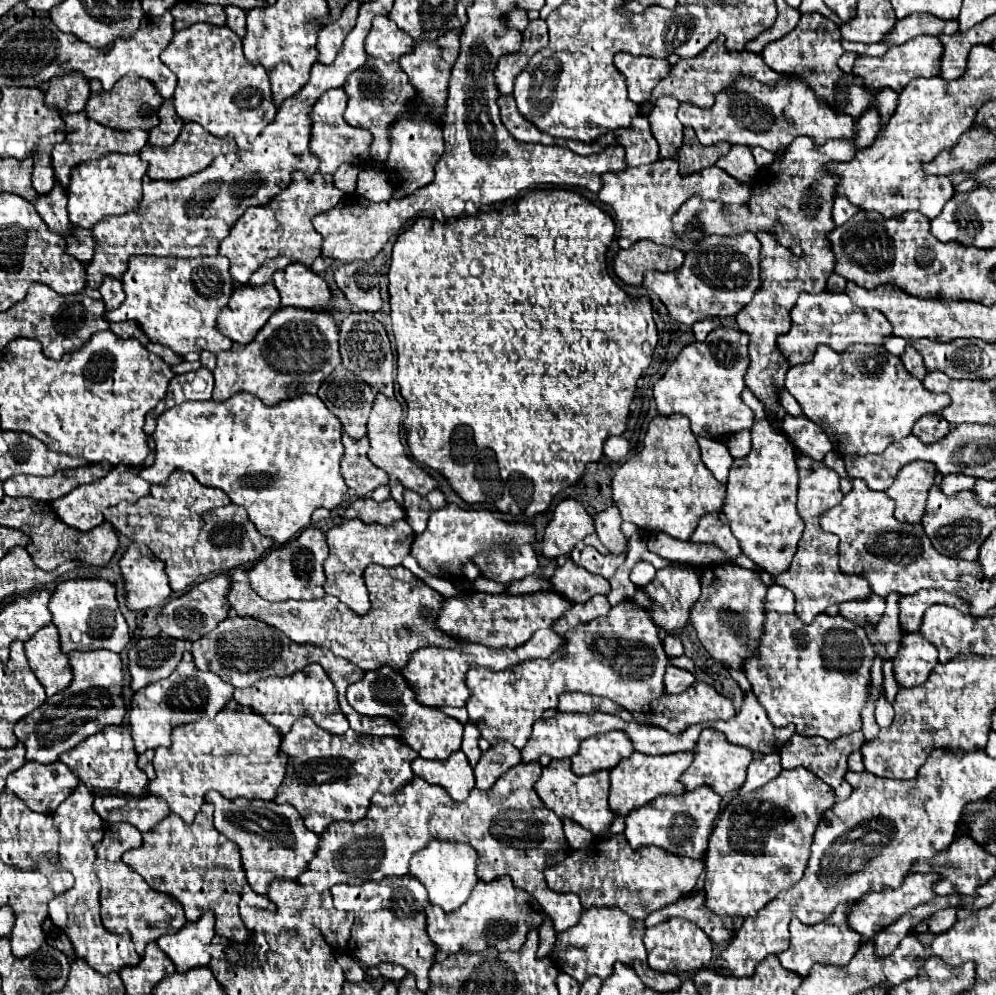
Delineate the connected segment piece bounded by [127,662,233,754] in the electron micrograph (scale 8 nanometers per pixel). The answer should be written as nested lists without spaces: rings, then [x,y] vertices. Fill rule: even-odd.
[[[179,662],[179,666],[169,678],[147,684],[131,698],[127,722],[135,744],[135,752],[143,754],[149,748],[155,750],[159,746],[171,746],[171,730],[175,726],[195,720],[197,714],[215,718],[217,712],[231,700],[231,696],[233,696],[233,686],[221,682],[219,676],[197,670],[193,662]]]

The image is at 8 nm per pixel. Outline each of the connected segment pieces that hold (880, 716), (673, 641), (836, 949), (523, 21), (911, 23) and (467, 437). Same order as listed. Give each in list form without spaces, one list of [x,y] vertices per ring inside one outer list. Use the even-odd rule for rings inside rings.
[[[881,696],[881,698],[877,700],[875,718],[877,718],[877,724],[879,724],[881,728],[887,728],[887,726],[893,722],[893,706],[885,700],[885,696]]]
[[[667,634],[663,638],[663,650],[667,654],[667,658],[675,658],[675,656],[681,656],[683,654],[683,644],[681,644],[681,638],[677,634]]]
[[[847,904],[843,906],[837,906],[835,912],[815,924],[815,926],[803,926],[797,918],[791,920],[789,924],[789,932],[791,932],[791,940],[789,940],[789,948],[785,952],[779,952],[777,958],[779,962],[783,964],[783,968],[799,974],[801,978],[807,976],[807,972],[811,970],[813,964],[831,964],[831,966],[847,966],[847,962],[855,956],[855,952],[859,950],[859,942],[861,942],[861,936],[855,934],[849,926],[847,926],[847,916],[845,912],[849,910]]]
[[[513,10],[513,14],[509,16],[509,26],[515,26],[517,30],[525,30],[525,26],[529,24],[529,18],[527,18],[527,12],[525,10]]]
[[[911,14],[903,20],[897,20],[895,26],[885,34],[883,42],[893,46],[893,44],[903,44],[919,34],[931,34],[931,36],[941,36],[941,34],[955,34],[959,28],[957,20],[939,20],[931,18],[931,14]]]
[[[539,189],[527,191],[521,200],[515,200],[515,204],[505,206],[501,212],[491,210],[489,214],[481,214],[479,218],[459,218],[455,222],[437,222],[433,218],[417,218],[403,234],[399,234],[395,246],[393,246],[393,260],[391,260],[391,268],[389,268],[389,294],[391,294],[391,322],[393,322],[393,334],[395,334],[395,344],[397,344],[397,382],[399,382],[399,390],[401,396],[407,402],[407,418],[403,420],[403,428],[407,432],[407,444],[411,448],[411,454],[415,456],[417,462],[427,464],[429,468],[437,470],[443,478],[447,478],[449,486],[467,502],[467,504],[483,504],[487,502],[493,510],[497,512],[511,512],[515,518],[519,520],[531,520],[537,514],[543,514],[549,510],[551,500],[555,498],[555,494],[559,490],[563,490],[565,486],[577,484],[585,472],[585,466],[589,462],[599,462],[603,456],[603,444],[609,436],[613,434],[623,434],[625,426],[627,426],[627,418],[629,418],[629,404],[633,400],[635,394],[635,382],[637,378],[649,368],[651,360],[653,360],[653,350],[657,346],[657,328],[653,322],[653,314],[651,314],[651,302],[649,298],[645,298],[645,306],[639,306],[641,300],[635,300],[631,296],[627,296],[617,284],[615,280],[609,276],[607,270],[607,246],[611,244],[613,236],[615,236],[615,224],[611,220],[611,216],[607,216],[603,210],[599,210],[595,204],[591,204],[589,200],[585,200],[583,196],[579,196],[577,192],[569,192],[569,190],[549,190],[549,192],[541,192]]]

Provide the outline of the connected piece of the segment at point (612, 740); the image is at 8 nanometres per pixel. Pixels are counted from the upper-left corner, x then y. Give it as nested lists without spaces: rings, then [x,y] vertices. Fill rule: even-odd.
[[[615,730],[601,736],[585,738],[579,746],[579,754],[571,758],[571,770],[577,776],[585,776],[599,770],[615,768],[623,758],[633,754],[633,744],[627,734]]]

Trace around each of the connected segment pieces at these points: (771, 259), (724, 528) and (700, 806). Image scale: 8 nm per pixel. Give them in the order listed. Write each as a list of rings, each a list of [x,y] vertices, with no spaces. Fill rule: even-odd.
[[[801,136],[791,142],[791,146],[767,168],[765,176],[757,182],[755,194],[751,194],[749,208],[753,212],[777,212],[781,222],[795,226],[795,238],[801,240],[805,256],[795,258],[787,248],[783,248],[771,234],[757,234],[761,242],[761,270],[763,286],[759,294],[753,296],[749,306],[745,306],[737,316],[737,326],[741,332],[751,336],[749,342],[749,370],[745,374],[745,388],[759,398],[767,410],[769,422],[783,432],[785,408],[779,404],[779,392],[785,382],[785,374],[791,368],[787,358],[777,346],[777,336],[787,334],[791,328],[791,308],[795,306],[799,294],[819,294],[825,290],[825,282],[833,272],[835,258],[829,248],[827,232],[835,228],[831,218],[831,208],[835,200],[835,182],[831,174],[825,174],[821,166],[829,162],[847,162],[855,156],[855,146],[849,140],[829,140],[825,146],[815,146],[811,138]]]
[[[723,512],[705,514],[699,520],[699,526],[691,536],[691,542],[713,542],[727,554],[727,558],[737,558],[741,554],[739,544],[731,534],[731,528],[727,526],[727,518]]]
[[[699,786],[681,796],[659,796],[647,806],[631,810],[625,818],[625,838],[631,848],[659,846],[671,854],[703,858],[707,850],[707,840],[713,830],[713,822],[721,808],[721,796],[717,796],[709,786]]]

